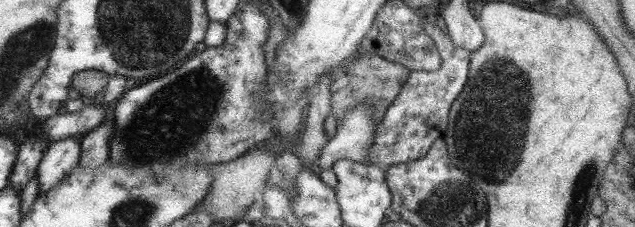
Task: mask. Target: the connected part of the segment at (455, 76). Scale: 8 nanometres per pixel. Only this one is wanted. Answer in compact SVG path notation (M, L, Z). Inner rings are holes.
M422 19L422 29L429 34L434 45L440 51L441 64L432 71L409 71L400 92L384 112L378 126L374 129L372 145L366 151L369 163L377 166L382 172L392 165L421 159L435 139L446 131L447 115L452 105L468 79L470 52L456 47L448 35L439 27Z

